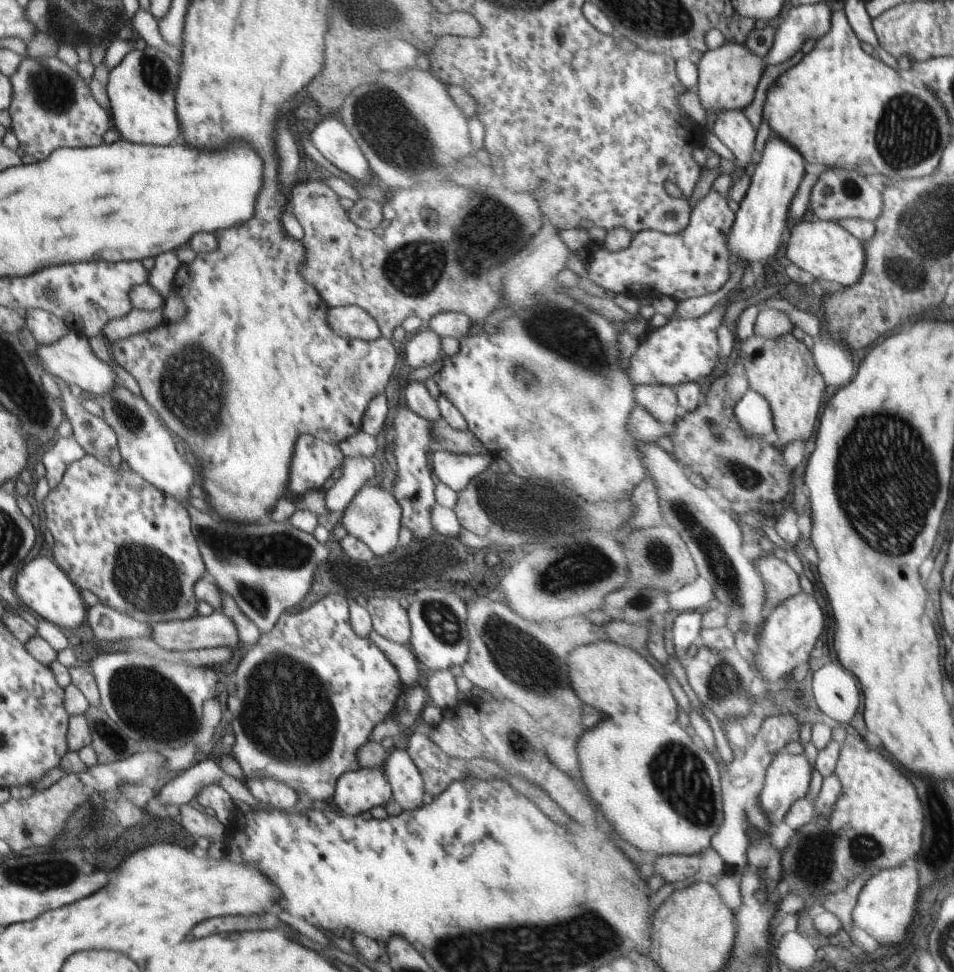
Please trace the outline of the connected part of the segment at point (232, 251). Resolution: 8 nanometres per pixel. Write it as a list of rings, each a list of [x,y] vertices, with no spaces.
[[[257,214],[242,226],[234,226],[230,230],[218,230],[216,240],[216,250],[206,254],[197,254],[193,262],[181,264],[175,272],[172,290],[179,297],[182,297],[182,302],[186,307],[184,316],[177,321],[165,320],[152,330],[145,330],[128,338],[114,341],[109,345],[109,350],[115,362],[122,366],[128,374],[132,374],[134,380],[138,382],[141,396],[146,396],[146,402],[150,402],[150,406],[154,406],[154,410],[158,410],[158,414],[161,414],[166,426],[169,426],[174,434],[178,434],[190,446],[195,460],[202,468],[203,489],[206,494],[206,502],[212,506],[211,512],[220,516],[221,519],[224,518],[225,521],[251,525],[252,523],[268,521],[268,516],[273,511],[278,499],[288,496],[287,486],[289,485],[291,458],[299,436],[312,435],[314,438],[338,445],[340,440],[344,440],[361,430],[360,424],[350,424],[352,432],[338,434],[336,432],[338,426],[334,426],[336,418],[340,418],[340,414],[344,414],[346,406],[350,408],[352,402],[368,404],[368,400],[372,397],[385,392],[386,384],[388,384],[388,380],[394,372],[394,366],[398,362],[398,352],[390,339],[382,336],[373,341],[351,339],[336,334],[330,328],[327,323],[329,307],[322,300],[318,291],[311,284],[306,284],[299,273],[299,268],[305,264],[306,258],[303,242],[282,232],[282,226],[278,222],[278,214]]]

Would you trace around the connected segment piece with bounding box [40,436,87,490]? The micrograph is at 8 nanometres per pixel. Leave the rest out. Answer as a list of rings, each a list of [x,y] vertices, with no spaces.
[[[73,436],[59,438],[54,448],[48,450],[40,458],[46,468],[45,478],[51,490],[60,484],[64,471],[69,467],[69,464],[84,458],[86,455],[85,450]]]

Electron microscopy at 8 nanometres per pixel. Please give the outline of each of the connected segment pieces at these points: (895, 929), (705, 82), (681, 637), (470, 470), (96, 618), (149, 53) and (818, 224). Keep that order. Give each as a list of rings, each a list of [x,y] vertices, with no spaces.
[[[912,863],[882,869],[868,880],[859,893],[858,902],[852,913],[853,924],[873,936],[880,945],[901,942],[906,928],[915,918],[917,899],[918,872]]]
[[[726,41],[722,46],[708,49],[698,62],[698,84],[694,91],[698,94],[705,110],[725,112],[741,110],[753,101],[760,77],[768,66],[765,59],[752,53],[748,47],[732,41]]]
[[[684,611],[675,618],[672,624],[672,640],[675,646],[676,656],[681,661],[686,661],[686,652],[692,643],[700,642],[702,632],[702,615],[697,611]]]
[[[450,451],[431,453],[433,474],[454,492],[461,492],[468,483],[486,471],[491,455],[457,455]]]
[[[97,604],[88,609],[88,624],[93,630],[93,636],[102,642],[122,642],[124,639],[146,637],[151,633],[148,623],[136,621],[126,613],[118,612],[106,605]]]
[[[146,45],[143,49],[132,49],[124,60],[108,72],[107,95],[109,96],[110,110],[113,110],[114,126],[120,138],[139,145],[168,146],[180,140],[182,126],[176,120],[176,82],[178,80],[178,64],[168,58],[164,51]]]
[[[814,220],[814,222],[800,221],[793,226],[786,256],[801,268],[810,272],[817,280],[828,280],[828,282],[838,282],[844,287],[856,284],[862,276],[865,267],[865,248],[863,242],[850,234],[837,221]]]

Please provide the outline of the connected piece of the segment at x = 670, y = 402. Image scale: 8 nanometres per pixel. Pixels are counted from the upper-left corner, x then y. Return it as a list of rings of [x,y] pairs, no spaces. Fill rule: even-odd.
[[[637,385],[635,397],[662,424],[676,423],[681,416],[677,394],[670,385]]]

